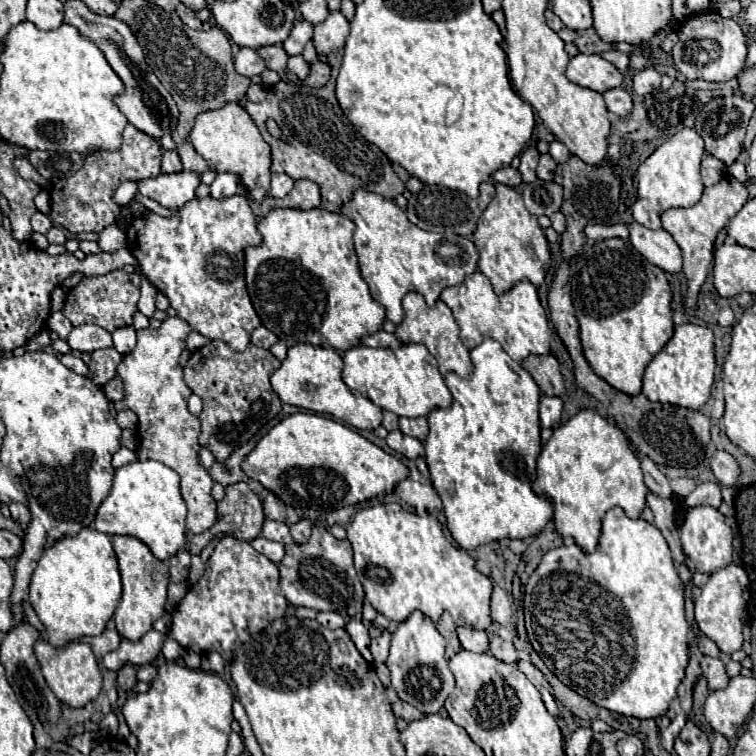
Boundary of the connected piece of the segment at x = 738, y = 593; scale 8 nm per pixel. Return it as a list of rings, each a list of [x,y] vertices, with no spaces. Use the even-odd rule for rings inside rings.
[[[731,563],[709,575],[707,585],[701,589],[701,595],[695,599],[695,619],[705,637],[717,643],[721,653],[731,655],[743,645],[743,623],[747,617],[749,603],[749,577],[745,569],[737,563]],[[703,603],[703,605],[701,605]]]

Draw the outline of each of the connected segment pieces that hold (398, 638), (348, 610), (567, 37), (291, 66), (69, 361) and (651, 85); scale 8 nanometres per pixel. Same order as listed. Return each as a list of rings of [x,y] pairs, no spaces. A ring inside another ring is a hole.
[[[413,611],[411,617],[395,629],[387,667],[391,671],[391,683],[399,699],[411,703],[427,715],[437,713],[455,689],[453,673],[449,671],[445,661],[445,641],[441,633],[435,629],[435,623],[421,611]]]
[[[313,527],[307,543],[291,543],[279,563],[279,593],[293,607],[309,607],[315,611],[335,611],[343,617],[355,617],[363,605],[363,587],[353,567],[353,549],[349,541],[335,539],[325,527]]]
[[[561,29],[559,31],[561,39],[565,43],[573,41],[581,53],[603,53],[603,51],[609,51],[613,49],[613,43],[607,43],[607,41],[601,41],[599,35],[593,31],[593,29],[585,29],[585,31],[571,31],[571,29]]]
[[[295,55],[289,57],[286,70],[295,73],[301,81],[304,81],[309,75],[310,67],[302,55]]]
[[[57,353],[57,357],[59,357],[59,361],[65,365],[65,367],[69,367],[71,371],[75,371],[77,375],[83,375],[83,377],[87,377],[89,375],[89,367],[77,357],[77,355],[61,355],[61,353]]]
[[[647,67],[633,75],[633,91],[637,95],[649,95],[657,91],[659,85],[661,85],[661,75],[653,67]]]

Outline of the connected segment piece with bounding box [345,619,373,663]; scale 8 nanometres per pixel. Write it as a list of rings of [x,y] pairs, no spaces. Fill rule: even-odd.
[[[351,619],[347,625],[345,625],[345,631],[349,633],[349,637],[351,637],[351,641],[355,643],[355,647],[357,647],[357,651],[369,661],[369,663],[373,663],[373,657],[371,657],[371,651],[369,651],[369,633],[367,633],[367,627],[361,623],[361,621],[355,621],[355,619]]]

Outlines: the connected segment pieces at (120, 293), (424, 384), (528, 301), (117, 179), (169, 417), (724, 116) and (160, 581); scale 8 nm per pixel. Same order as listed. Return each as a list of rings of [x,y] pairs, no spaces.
[[[111,271],[107,275],[95,275],[95,277],[85,277],[77,287],[73,287],[65,299],[63,315],[75,325],[85,325],[93,323],[109,333],[113,333],[119,327],[131,325],[133,323],[133,313],[137,311],[137,301],[139,301],[139,287],[137,279],[141,275],[137,273],[125,273],[125,271]]]
[[[409,343],[399,349],[373,349],[373,347],[357,345],[357,347],[343,353],[343,363],[345,363],[343,381],[347,383],[347,387],[351,391],[361,393],[363,397],[371,399],[377,407],[391,411],[399,417],[427,417],[433,409],[447,409],[453,403],[451,391],[447,389],[447,385],[439,373],[437,359],[427,351],[425,345]]]
[[[473,273],[465,279],[465,283],[447,287],[441,293],[441,299],[447,303],[447,307],[453,311],[453,317],[461,329],[461,341],[467,349],[477,347],[483,339],[495,339],[501,343],[505,353],[515,359],[523,361],[529,355],[547,355],[551,353],[549,347],[549,321],[547,311],[543,309],[537,289],[529,281],[517,283],[511,291],[505,295],[495,295],[489,279],[483,273]]]
[[[133,125],[125,127],[123,133],[123,145],[119,151],[95,151],[85,157],[83,167],[67,177],[61,179],[51,189],[51,213],[49,219],[61,227],[65,227],[71,235],[77,235],[81,231],[103,231],[109,225],[117,223],[117,217],[121,213],[121,207],[113,201],[115,189],[123,181],[139,181],[147,177],[157,177],[161,173],[161,147],[159,143],[137,131]]]
[[[177,317],[165,319],[159,329],[141,329],[137,333],[135,349],[123,355],[123,361],[117,367],[117,379],[123,379],[125,385],[125,397],[121,401],[121,407],[129,407],[139,419],[137,425],[141,439],[137,449],[139,461],[155,459],[179,473],[181,495],[189,511],[187,529],[189,533],[199,535],[215,525],[217,509],[211,497],[211,487],[215,481],[211,479],[209,471],[199,463],[199,451],[201,451],[201,445],[197,441],[201,433],[199,419],[191,415],[187,409],[187,399],[191,395],[191,389],[185,385],[183,367],[179,365],[179,357],[181,351],[185,349],[185,339],[189,331],[191,327]]]
[[[731,95],[731,97],[713,97],[707,105],[703,105],[701,113],[695,117],[695,131],[703,137],[705,149],[723,161],[727,167],[741,155],[743,151],[743,139],[745,139],[745,127],[755,111],[755,103],[751,99]]]
[[[113,535],[111,543],[113,543],[115,555],[117,555],[119,573],[121,573],[121,581],[123,581],[123,597],[115,609],[113,619],[119,627],[121,637],[125,637],[129,641],[139,641],[165,611],[169,569],[163,561],[153,557],[153,553],[149,551],[149,547],[145,543],[141,543],[135,537]]]

